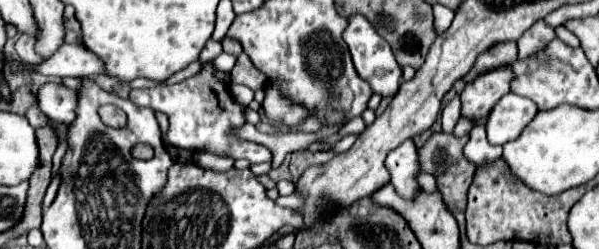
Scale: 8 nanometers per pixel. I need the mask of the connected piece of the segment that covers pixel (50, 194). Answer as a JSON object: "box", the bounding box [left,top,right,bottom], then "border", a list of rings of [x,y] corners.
{"box":[43,171,61,206],"border":[[[58,171],[57,175],[52,179],[50,185],[48,186],[48,189],[46,190],[43,199],[43,206],[49,206],[52,204],[52,202],[56,197],[60,182],[61,182],[61,174],[60,171]]]}

